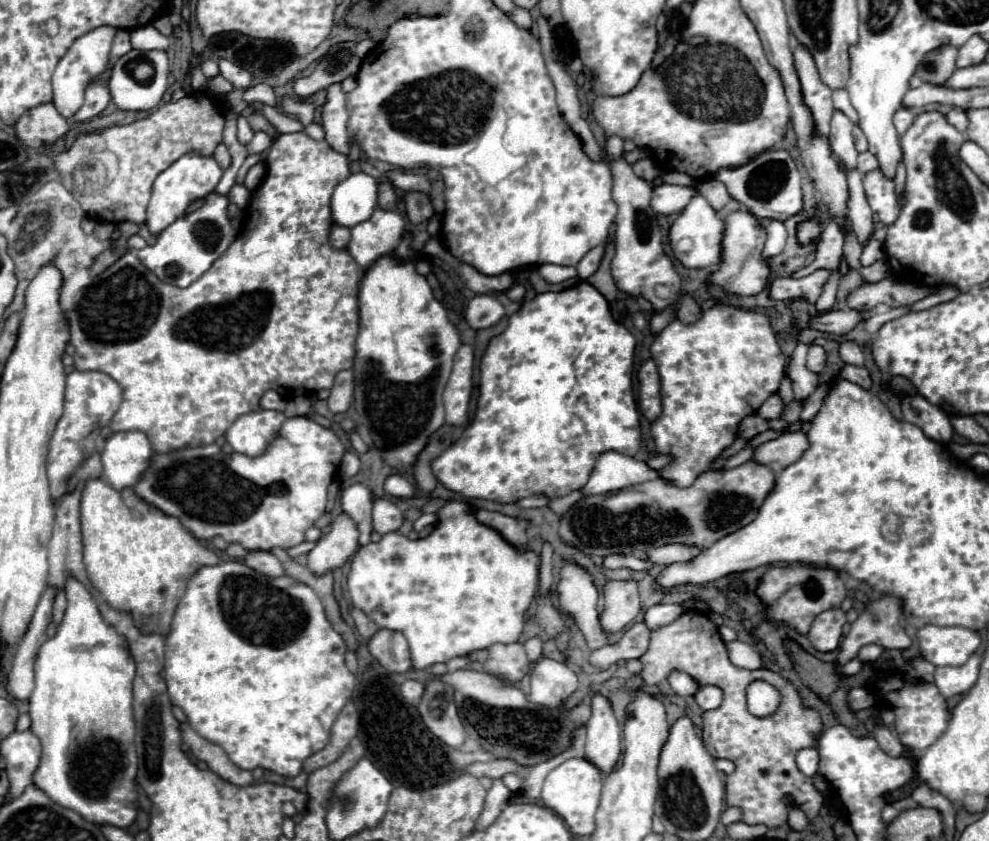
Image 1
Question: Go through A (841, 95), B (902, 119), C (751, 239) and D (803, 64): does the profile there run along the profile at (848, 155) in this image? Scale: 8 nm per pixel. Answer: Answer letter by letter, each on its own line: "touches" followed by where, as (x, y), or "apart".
A: touches (845, 115)
B: apart
C: apart
D: touches (829, 123)

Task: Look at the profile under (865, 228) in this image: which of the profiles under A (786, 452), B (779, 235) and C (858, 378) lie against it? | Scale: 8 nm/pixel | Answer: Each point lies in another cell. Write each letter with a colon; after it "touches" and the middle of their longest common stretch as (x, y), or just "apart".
A: apart
B: apart
C: apart

